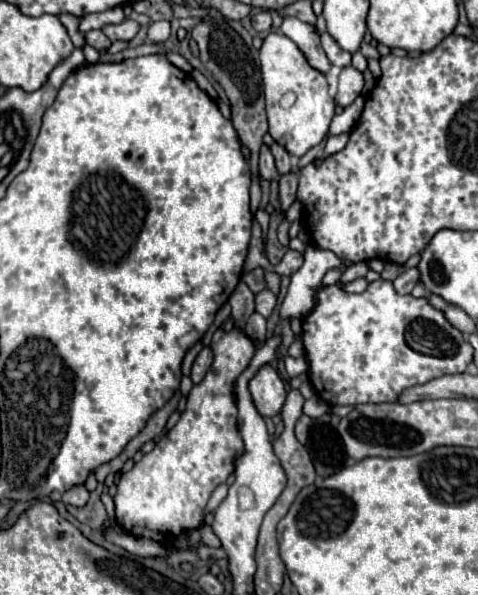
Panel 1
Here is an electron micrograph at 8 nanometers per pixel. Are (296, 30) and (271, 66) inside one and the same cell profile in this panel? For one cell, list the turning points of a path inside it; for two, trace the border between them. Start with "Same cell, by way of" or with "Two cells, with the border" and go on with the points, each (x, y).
Two cells, with the border (278, 29), (279, 32), (282, 32), (296, 43), (298, 49), (306, 57), (310, 67), (326, 76)

